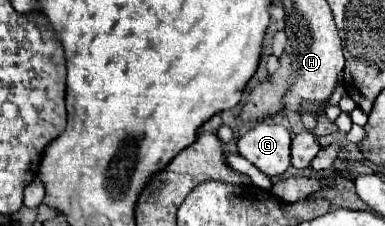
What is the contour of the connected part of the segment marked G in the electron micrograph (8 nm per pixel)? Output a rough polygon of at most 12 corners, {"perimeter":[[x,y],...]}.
{"perimeter":[[257,123],[237,143],[265,175],[289,167],[291,135]]}

